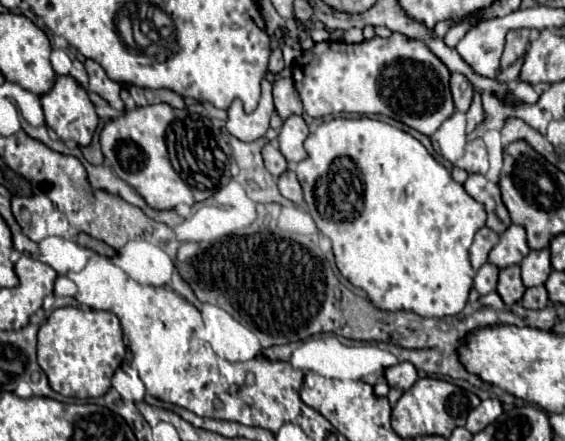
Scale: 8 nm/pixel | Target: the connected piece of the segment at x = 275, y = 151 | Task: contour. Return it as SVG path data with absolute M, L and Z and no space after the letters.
M266 143L262 147L262 159L264 159L264 167L274 175L278 177L280 173L284 173L284 169L288 169L288 161L284 159L284 155L280 153L278 147L274 147L272 143Z

